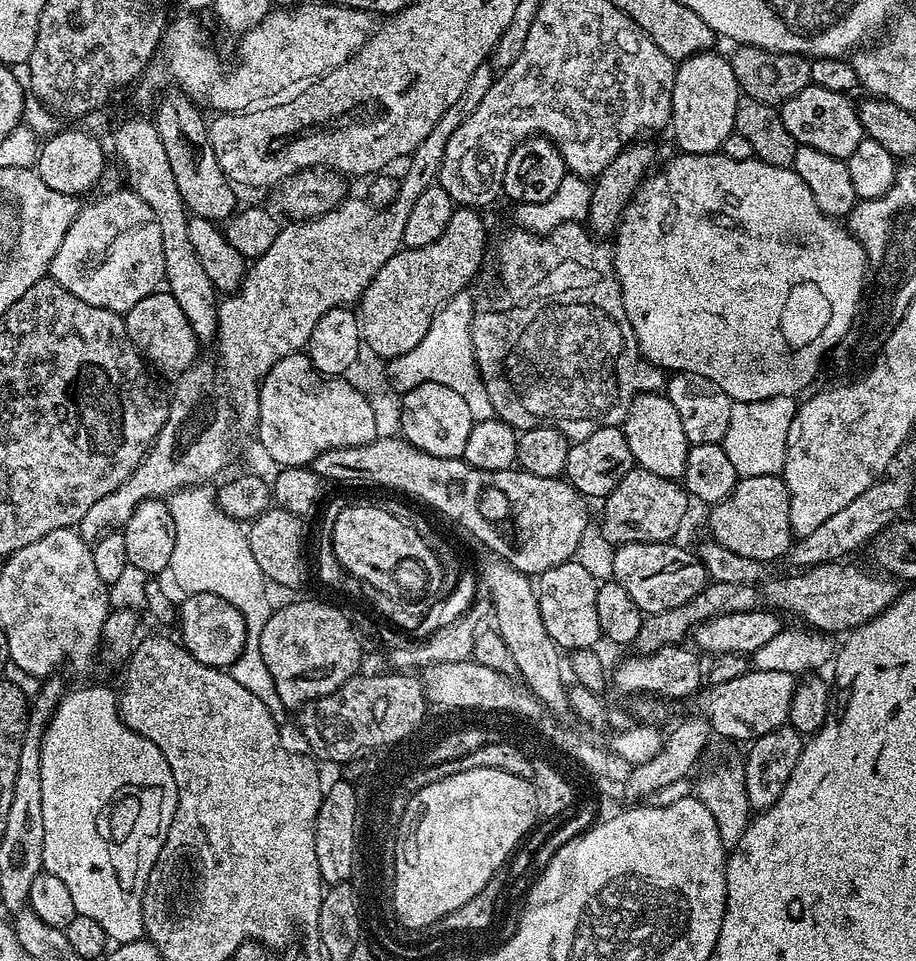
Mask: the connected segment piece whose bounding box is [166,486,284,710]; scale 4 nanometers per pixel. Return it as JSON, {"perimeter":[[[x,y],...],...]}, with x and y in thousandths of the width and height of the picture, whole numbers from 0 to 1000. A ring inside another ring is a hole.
{"perimeter":[[[230,507],[198,508],[197,511],[189,512],[187,516],[182,517],[181,523],[186,531],[186,539],[190,539],[190,576],[186,576],[186,585],[183,586],[186,600],[188,599],[189,606],[198,612],[198,617],[238,618],[238,622],[251,626],[251,631],[255,631],[255,635],[260,635],[260,639],[264,639],[264,643],[269,647],[271,663],[264,681],[260,681],[260,685],[253,690],[251,696],[255,710],[269,714],[269,718],[273,718],[273,722],[277,722],[277,726],[282,726],[286,730],[286,735],[298,739],[309,738],[310,732],[308,726],[303,726],[303,718],[299,718],[299,706],[295,706],[295,697],[290,697],[290,688],[286,685],[286,676],[284,675],[286,651],[290,651],[299,633],[298,630],[293,630],[294,609],[289,605],[282,585],[277,585],[277,576],[273,576],[270,553],[263,548],[260,542],[248,537],[237,527],[236,513]]]}

